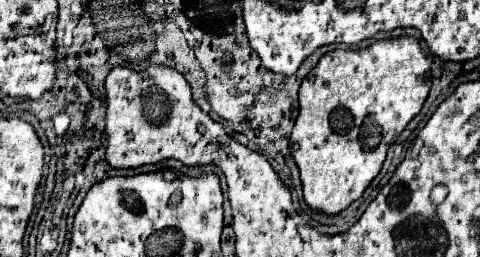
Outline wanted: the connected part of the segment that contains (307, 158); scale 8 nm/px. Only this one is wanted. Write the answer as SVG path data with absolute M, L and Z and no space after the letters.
M412 36L378 40L362 50L334 50L324 54L300 86L300 114L290 138L290 152L300 168L306 204L314 212L334 216L358 200L380 172L390 144L422 110L428 90L428 56Z

